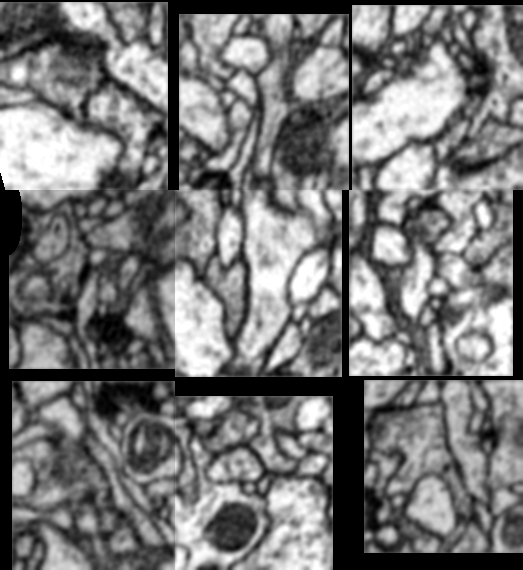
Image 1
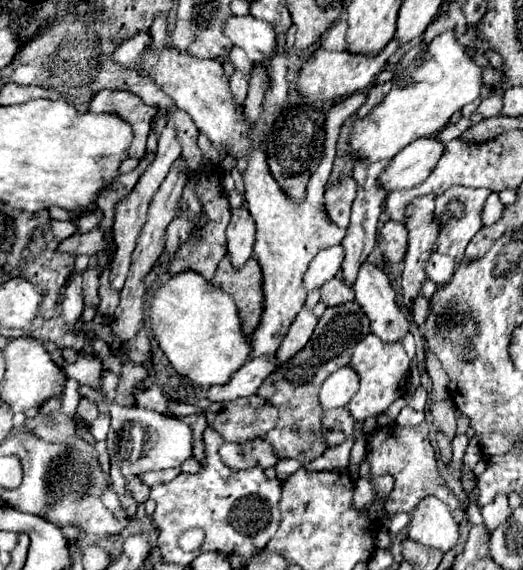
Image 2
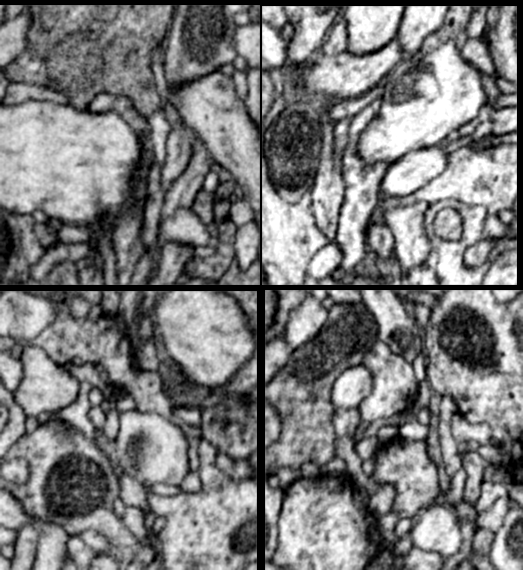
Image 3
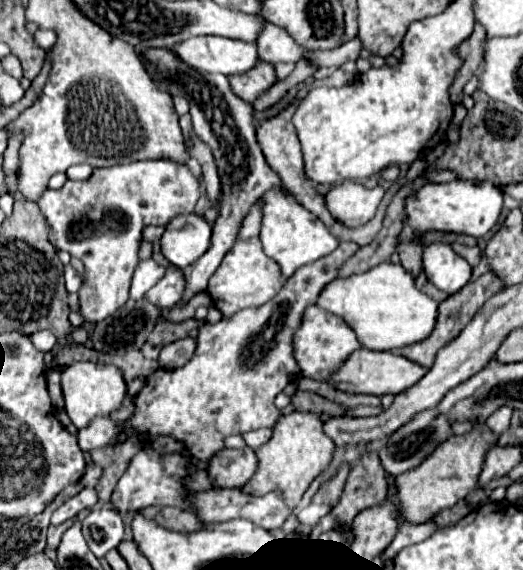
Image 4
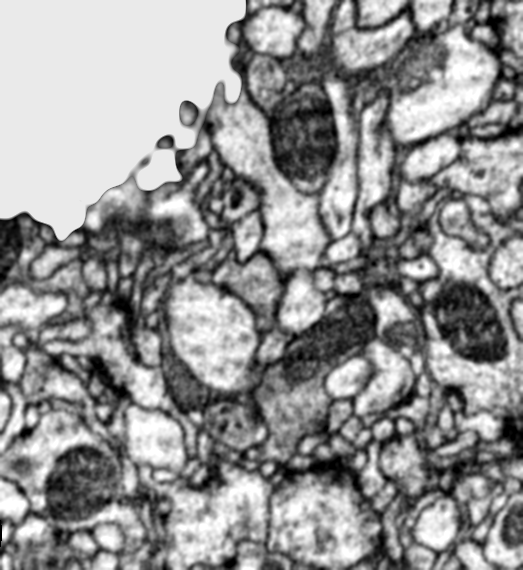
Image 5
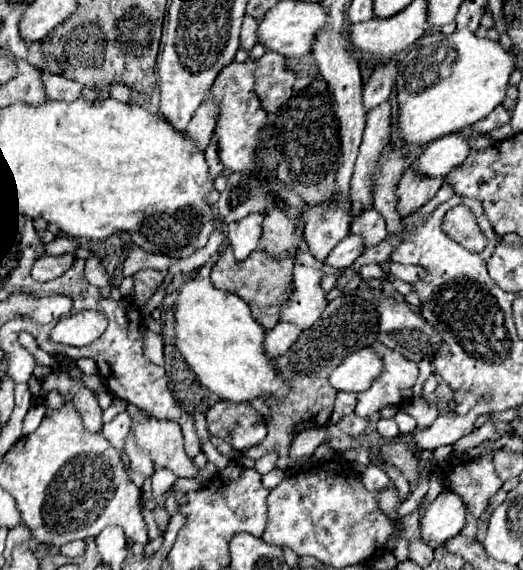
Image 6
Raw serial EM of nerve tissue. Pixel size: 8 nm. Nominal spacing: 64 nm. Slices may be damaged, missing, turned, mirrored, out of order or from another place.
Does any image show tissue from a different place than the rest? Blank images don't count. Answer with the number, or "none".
4

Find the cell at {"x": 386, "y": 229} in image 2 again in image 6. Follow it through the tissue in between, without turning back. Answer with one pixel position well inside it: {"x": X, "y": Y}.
{"x": 369, "y": 224}

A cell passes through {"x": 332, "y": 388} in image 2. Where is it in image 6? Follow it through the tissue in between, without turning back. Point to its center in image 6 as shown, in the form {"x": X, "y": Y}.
{"x": 362, "y": 368}

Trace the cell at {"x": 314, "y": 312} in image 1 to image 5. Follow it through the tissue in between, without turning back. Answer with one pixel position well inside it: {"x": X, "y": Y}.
{"x": 347, "y": 285}

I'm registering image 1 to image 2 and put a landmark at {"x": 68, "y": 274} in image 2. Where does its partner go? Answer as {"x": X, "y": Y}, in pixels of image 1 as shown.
{"x": 87, "y": 266}

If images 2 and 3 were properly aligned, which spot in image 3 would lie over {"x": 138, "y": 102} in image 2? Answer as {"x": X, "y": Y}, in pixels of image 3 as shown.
{"x": 138, "y": 111}

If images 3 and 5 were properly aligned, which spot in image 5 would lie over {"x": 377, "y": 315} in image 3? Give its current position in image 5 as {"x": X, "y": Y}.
{"x": 373, "y": 310}

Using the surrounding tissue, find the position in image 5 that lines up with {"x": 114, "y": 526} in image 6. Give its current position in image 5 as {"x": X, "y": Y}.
{"x": 117, "y": 519}

